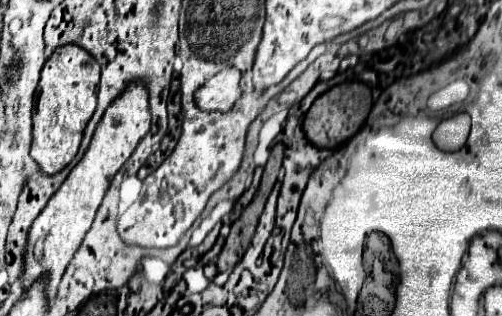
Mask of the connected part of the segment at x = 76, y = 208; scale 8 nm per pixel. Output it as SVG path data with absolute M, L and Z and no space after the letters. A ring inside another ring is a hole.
M131 82L125 86L121 98L115 98L113 104L109 104L101 122L95 128L95 134L91 138L91 144L89 144L85 156L69 172L67 180L51 196L45 210L33 222L31 232L29 232L27 254L25 254L25 290L39 276L49 274L47 294L49 294L49 298L55 298L57 284L59 284L67 264L71 262L75 250L79 248L83 236L91 228L97 208L99 208L113 176L129 160L129 156L137 148L137 142L141 142L141 138L149 132L149 126L151 126L149 92L143 82ZM37 244L41 244L39 252L37 252Z

